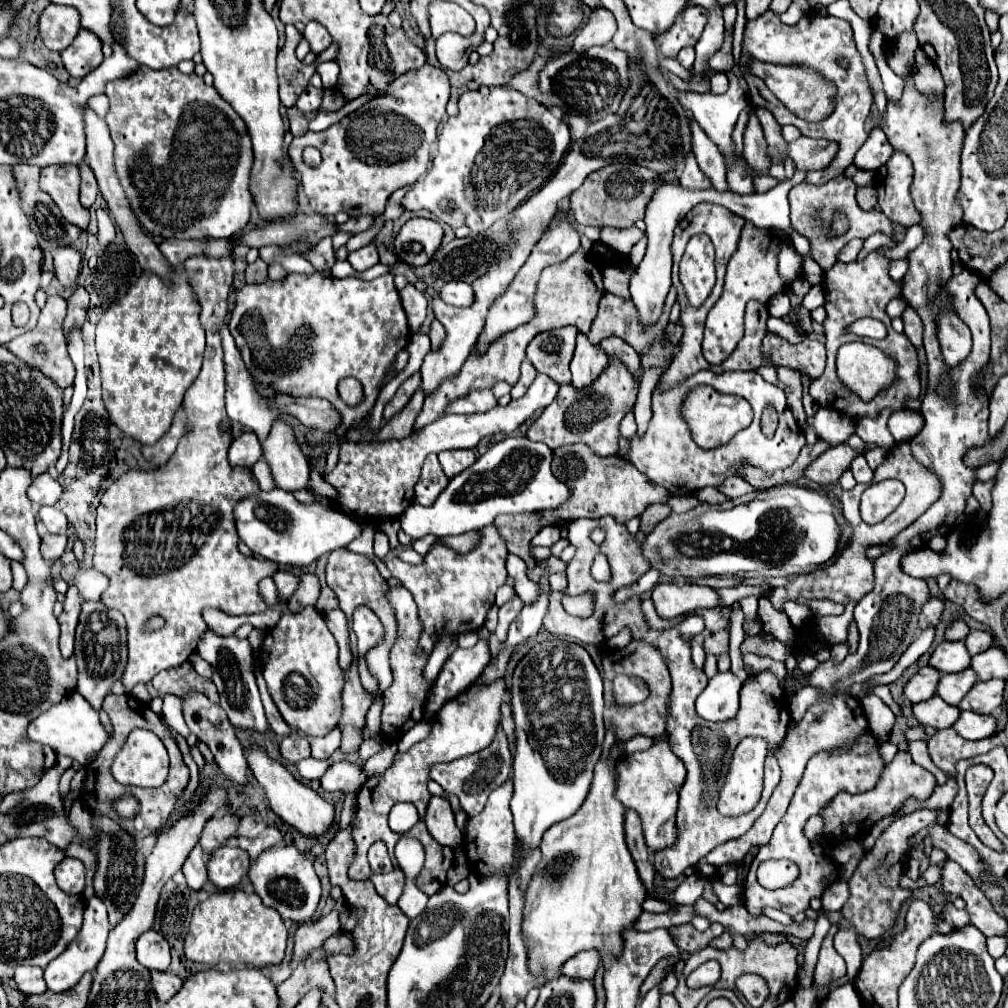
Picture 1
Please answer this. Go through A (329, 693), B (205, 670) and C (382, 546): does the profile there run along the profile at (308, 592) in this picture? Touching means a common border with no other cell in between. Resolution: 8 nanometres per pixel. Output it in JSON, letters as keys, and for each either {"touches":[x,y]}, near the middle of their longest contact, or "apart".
{"A":{"touches":[298,609]},"B":"apart","C":"apart"}

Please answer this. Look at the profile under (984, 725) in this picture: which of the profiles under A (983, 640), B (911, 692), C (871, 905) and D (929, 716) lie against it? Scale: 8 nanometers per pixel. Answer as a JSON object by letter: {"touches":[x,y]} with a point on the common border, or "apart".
{"A":"apart","B":"apart","C":"apart","D":{"touches":[956,719]}}

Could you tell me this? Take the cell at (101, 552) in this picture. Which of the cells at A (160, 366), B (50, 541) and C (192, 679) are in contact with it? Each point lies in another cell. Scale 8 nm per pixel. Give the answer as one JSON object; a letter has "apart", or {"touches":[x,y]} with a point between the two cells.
{"A":{"touches":[202,328]},"B":"apart","C":{"touches":[167,669]}}

